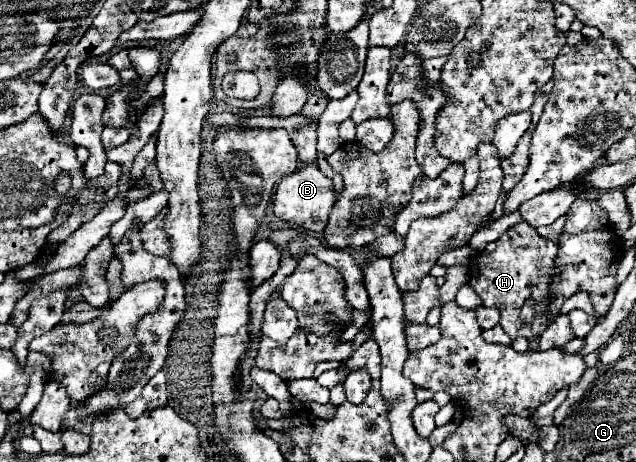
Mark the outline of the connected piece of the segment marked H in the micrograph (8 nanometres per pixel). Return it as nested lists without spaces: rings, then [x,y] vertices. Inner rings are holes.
[[[518,222],[496,240],[496,248],[492,252],[480,252],[472,258],[468,284],[482,298],[484,306],[500,310],[500,326],[510,336],[510,340],[516,338],[530,340],[534,336],[540,336],[552,322],[552,318],[546,314],[546,308],[550,302],[552,278],[556,274],[556,256],[558,240],[542,240],[542,236],[538,236],[538,232],[530,224]],[[530,296],[538,302],[538,314],[532,326],[522,326],[518,320],[520,306]]]

